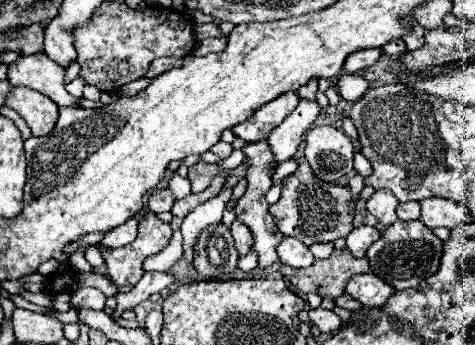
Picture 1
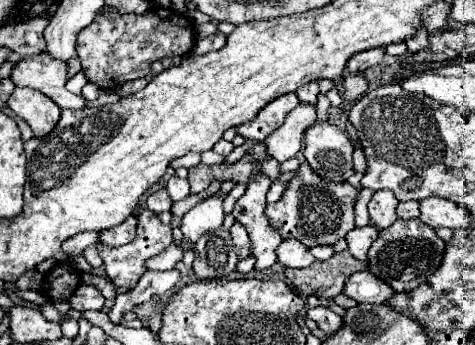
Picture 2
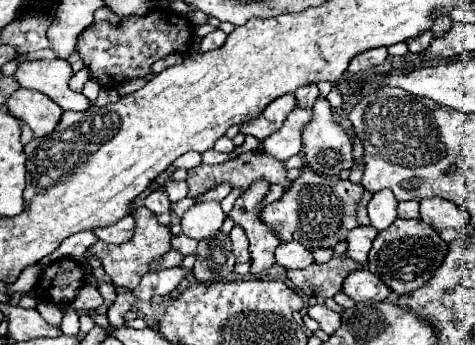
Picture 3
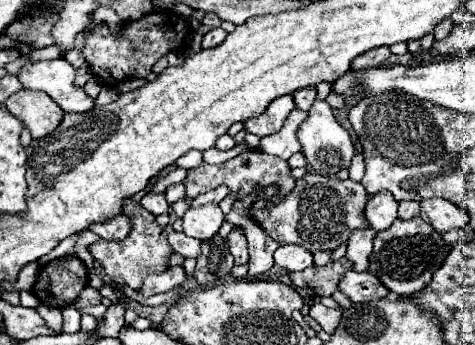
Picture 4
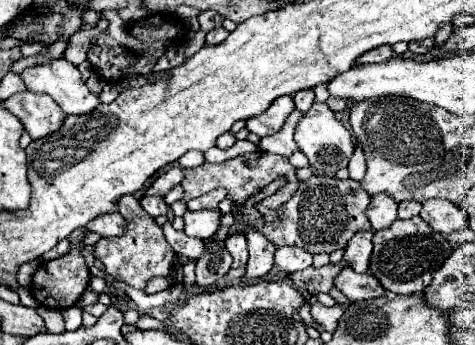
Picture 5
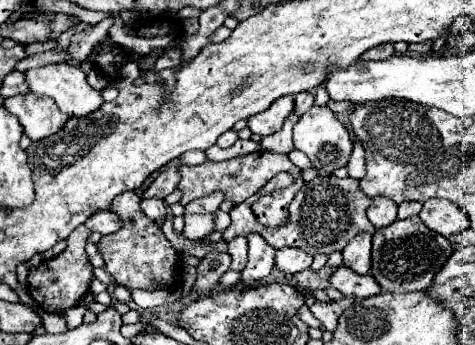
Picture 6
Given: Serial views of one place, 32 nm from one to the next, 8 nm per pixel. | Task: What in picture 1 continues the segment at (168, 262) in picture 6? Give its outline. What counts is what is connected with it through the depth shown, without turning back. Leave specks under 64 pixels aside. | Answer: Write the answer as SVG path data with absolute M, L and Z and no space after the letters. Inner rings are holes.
M146 212L138 224L138 236L132 244L116 250L106 248L100 252L106 262L108 278L116 286L134 286L144 274L144 260L152 254L158 254L164 246L168 246L170 238L170 224L160 222L154 212Z

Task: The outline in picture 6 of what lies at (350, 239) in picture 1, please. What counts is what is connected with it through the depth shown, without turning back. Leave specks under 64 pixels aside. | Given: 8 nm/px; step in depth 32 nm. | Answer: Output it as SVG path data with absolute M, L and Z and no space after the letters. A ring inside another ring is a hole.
M372 234L354 236L342 252L344 266L352 268L358 274L368 274L370 272L370 248L372 248Z

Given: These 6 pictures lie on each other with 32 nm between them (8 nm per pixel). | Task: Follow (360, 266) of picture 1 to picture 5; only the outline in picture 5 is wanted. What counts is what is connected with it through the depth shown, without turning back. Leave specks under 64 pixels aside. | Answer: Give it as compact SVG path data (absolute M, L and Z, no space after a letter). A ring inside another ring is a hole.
M342 260L340 264L326 264L322 268L306 268L306 270L300 270L300 272L294 272L290 274L290 280L294 282L296 290L302 292L304 296L314 296L316 292L328 292L334 284L334 276L346 268L346 262Z

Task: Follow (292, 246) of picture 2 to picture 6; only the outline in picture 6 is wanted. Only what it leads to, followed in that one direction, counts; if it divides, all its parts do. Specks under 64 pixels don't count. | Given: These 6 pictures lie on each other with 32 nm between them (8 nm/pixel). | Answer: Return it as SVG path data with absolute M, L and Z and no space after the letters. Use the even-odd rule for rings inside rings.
M282 248L280 252L276 252L276 266L284 274L302 272L302 270L310 268L310 264L312 264L312 256L300 248Z

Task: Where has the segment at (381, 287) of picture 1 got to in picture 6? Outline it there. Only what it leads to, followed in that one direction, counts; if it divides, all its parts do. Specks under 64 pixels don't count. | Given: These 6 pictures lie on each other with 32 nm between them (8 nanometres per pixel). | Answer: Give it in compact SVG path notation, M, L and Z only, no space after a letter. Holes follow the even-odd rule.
M340 266L340 268L336 268L336 272L332 272L330 286L340 290L344 296L356 296L358 300L362 300L366 296L374 296L382 290L370 274L360 276L346 266Z

